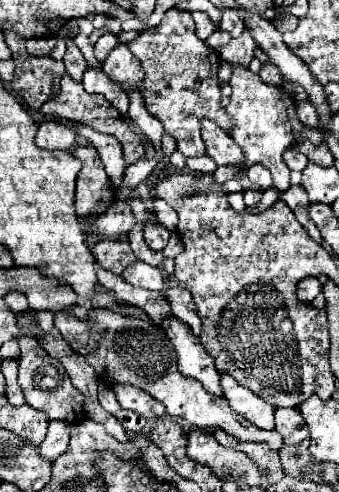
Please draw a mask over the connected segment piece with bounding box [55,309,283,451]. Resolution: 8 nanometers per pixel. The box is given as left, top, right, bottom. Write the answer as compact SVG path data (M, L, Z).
M91 309L85 321L65 311L55 313L55 329L59 329L59 333L65 337L65 341L71 343L77 353L87 357L89 365L93 365L103 381L109 379L111 383L129 383L147 391L167 407L167 413L171 417L181 417L185 425L209 431L221 427L239 441L267 443L273 451L279 451L283 447L283 439L275 429L265 431L255 427L253 423L237 415L225 397L211 395L197 379L181 375L181 371L177 369L177 351L171 349L171 339L167 339L165 331L159 325L113 313L109 309Z

